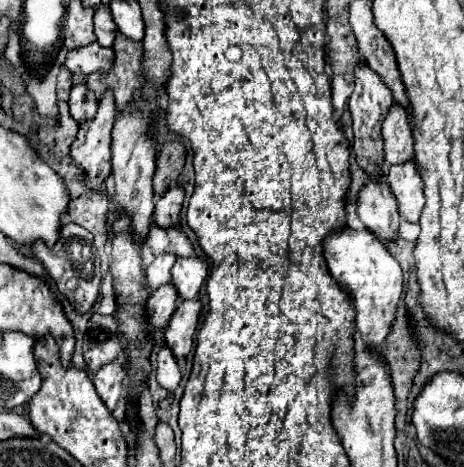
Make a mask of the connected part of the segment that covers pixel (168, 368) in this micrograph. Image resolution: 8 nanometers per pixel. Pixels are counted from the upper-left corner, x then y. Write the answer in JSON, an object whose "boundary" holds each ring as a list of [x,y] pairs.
{"boundary":[[[162,348],[158,352],[158,366],[156,366],[156,378],[158,378],[158,384],[168,390],[168,392],[174,392],[180,384],[180,370],[178,370],[178,364],[172,356],[172,352],[168,348]]]}

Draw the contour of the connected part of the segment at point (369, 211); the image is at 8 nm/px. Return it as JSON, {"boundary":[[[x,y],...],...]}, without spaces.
{"boundary":[[[386,176],[370,178],[358,194],[358,216],[366,228],[378,234],[380,240],[392,240],[398,232],[398,206],[390,192]]]}

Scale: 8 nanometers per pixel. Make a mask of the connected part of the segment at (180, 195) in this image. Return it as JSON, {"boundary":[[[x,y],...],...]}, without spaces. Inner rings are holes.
{"boundary":[[[170,186],[168,192],[156,202],[154,210],[154,222],[158,226],[178,226],[180,222],[180,210],[184,202],[184,190],[180,186]]]}

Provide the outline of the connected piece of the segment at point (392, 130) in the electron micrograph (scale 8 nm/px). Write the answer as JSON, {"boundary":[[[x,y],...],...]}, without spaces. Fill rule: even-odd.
{"boundary":[[[392,104],[382,124],[382,138],[388,164],[404,164],[414,158],[414,142],[408,112],[402,106]]]}

